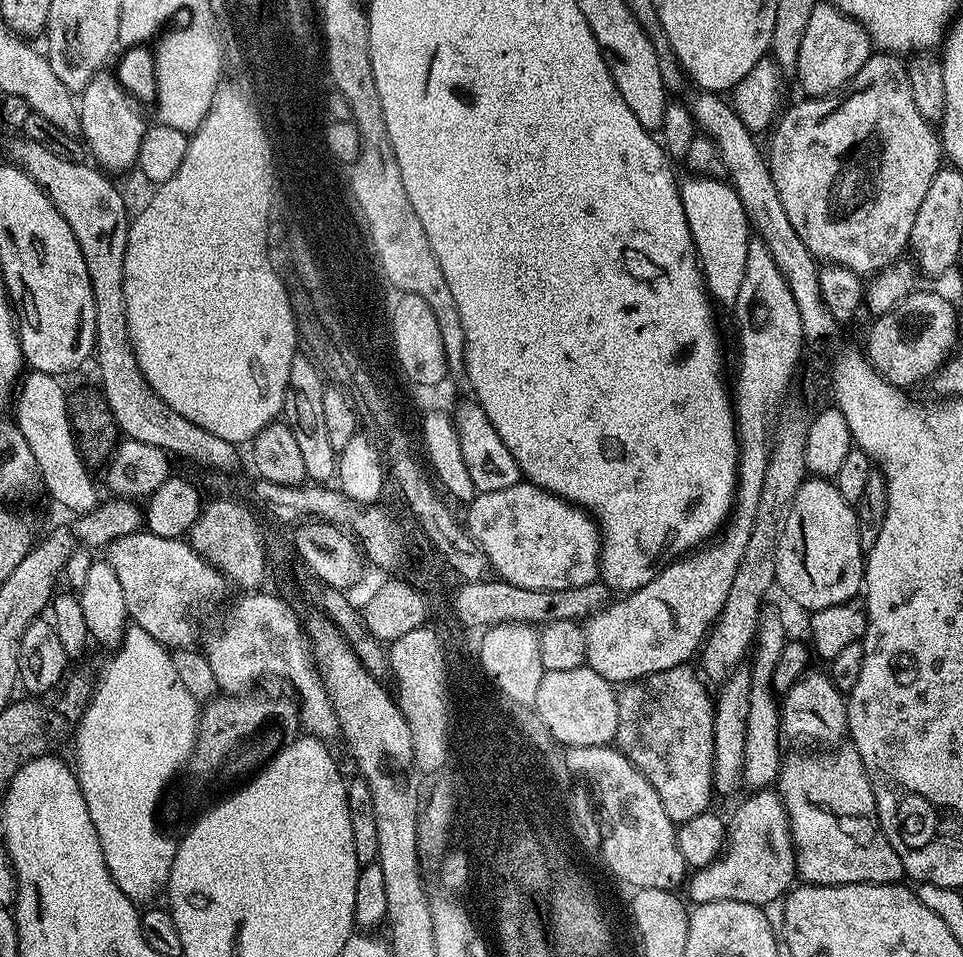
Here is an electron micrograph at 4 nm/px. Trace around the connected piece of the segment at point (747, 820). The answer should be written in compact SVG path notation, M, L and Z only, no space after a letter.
M756 790L748 794L748 797L737 806L732 821L730 819L727 821L724 851L711 864L707 864L705 868L695 869L691 873L686 884L689 896L687 899L693 905L709 904L715 900L729 900L763 906L781 899L793 887L796 879L796 847L792 845L792 831L786 806L782 802L779 791Z

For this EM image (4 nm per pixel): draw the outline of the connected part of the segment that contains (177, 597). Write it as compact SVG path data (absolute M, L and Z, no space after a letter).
M147 530L126 534L112 541L107 545L106 559L110 566L114 566L118 582L122 582L122 594L126 598L129 621L145 628L151 637L156 638L169 650L191 649L196 640L196 615L203 608L208 608L223 598L226 577L209 560L196 552L187 539L162 538Z

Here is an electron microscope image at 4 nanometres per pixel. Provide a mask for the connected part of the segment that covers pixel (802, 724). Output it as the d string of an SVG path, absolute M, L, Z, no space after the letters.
M809 671L783 693L780 726L785 737L804 746L819 746L828 750L839 745L848 736L848 706L845 693L836 687L831 675Z

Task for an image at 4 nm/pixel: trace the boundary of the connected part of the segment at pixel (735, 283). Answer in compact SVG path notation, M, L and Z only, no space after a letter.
M692 174L689 177L689 180L679 181L680 197L696 255L700 258L700 269L704 271L704 284L717 305L735 305L738 289L742 287L742 274L746 274L746 250L750 239L748 215L731 183L711 176Z

